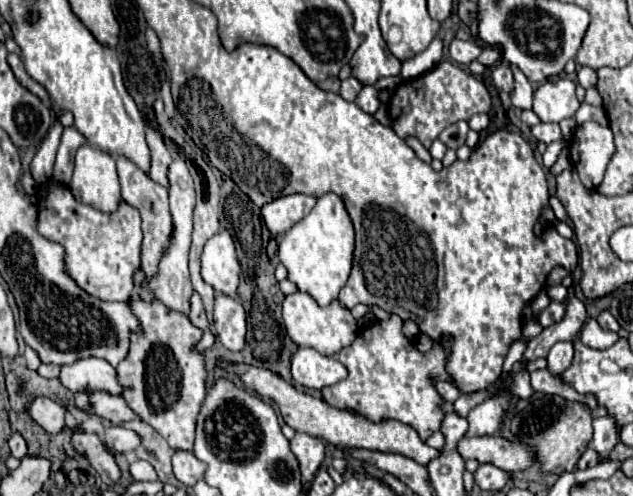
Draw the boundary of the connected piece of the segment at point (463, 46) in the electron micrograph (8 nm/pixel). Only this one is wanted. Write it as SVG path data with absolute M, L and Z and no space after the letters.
M452 39L450 43L450 57L456 63L464 63L470 65L478 55L480 55L480 47L474 41L460 41L460 39Z

